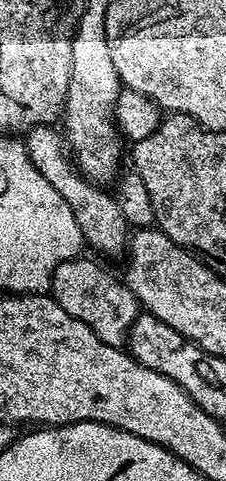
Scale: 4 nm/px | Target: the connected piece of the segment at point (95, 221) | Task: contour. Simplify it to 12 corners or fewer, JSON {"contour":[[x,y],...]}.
{"contour":[[57,128],[25,134],[32,167],[72,207],[83,242],[114,257],[128,226],[113,192],[83,177]]}

